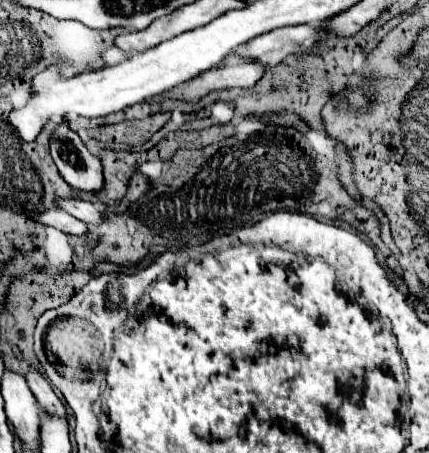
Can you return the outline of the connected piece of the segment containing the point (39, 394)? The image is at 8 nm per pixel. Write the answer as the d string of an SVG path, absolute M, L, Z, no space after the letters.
M29 369L29 371L27 371L27 383L29 383L29 387L31 387L31 391L33 391L37 403L41 405L41 409L43 409L45 413L49 413L49 415L53 415L53 417L61 417L61 419L67 417L63 403L61 403L59 397L55 395L51 383L49 383L41 373Z

